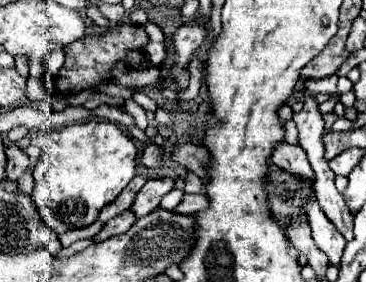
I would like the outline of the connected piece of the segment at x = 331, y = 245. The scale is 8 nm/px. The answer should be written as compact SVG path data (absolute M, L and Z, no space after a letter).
M311 198L305 204L305 212L307 212L307 218L309 218L309 226L311 226L311 234L313 234L315 246L323 254L327 254L331 264L339 266L347 240L341 238L341 234L337 234L337 230L333 230L333 224L325 218L325 214L319 208L319 204L315 202L315 198Z

